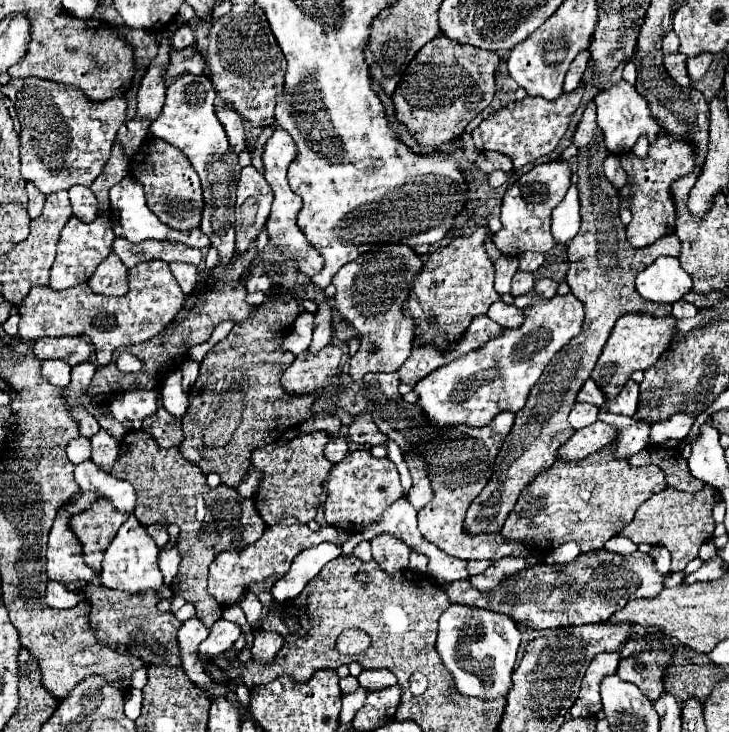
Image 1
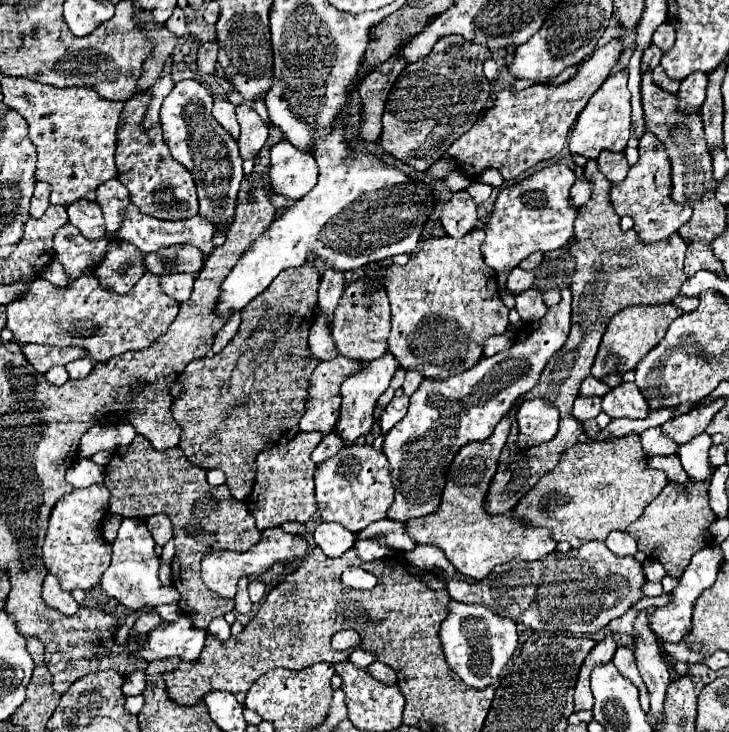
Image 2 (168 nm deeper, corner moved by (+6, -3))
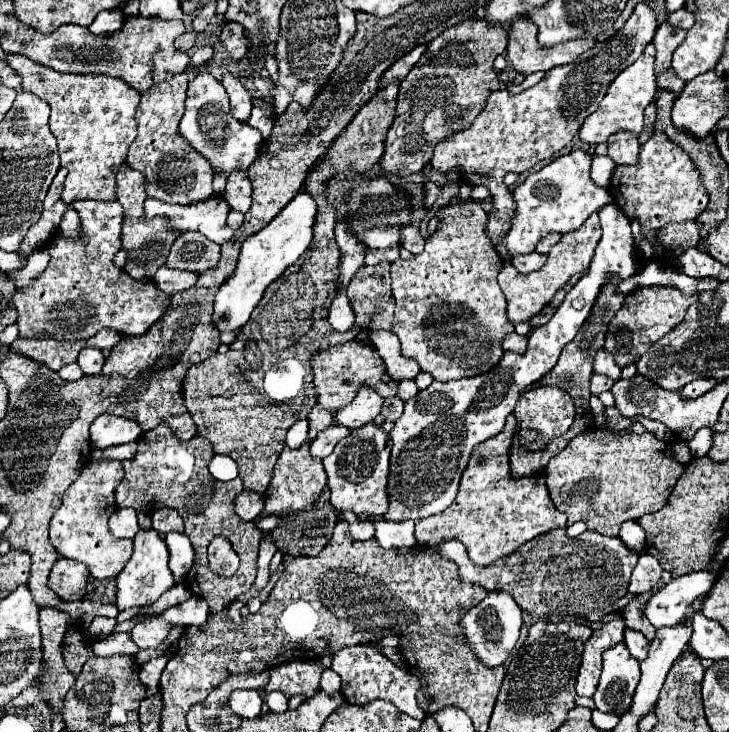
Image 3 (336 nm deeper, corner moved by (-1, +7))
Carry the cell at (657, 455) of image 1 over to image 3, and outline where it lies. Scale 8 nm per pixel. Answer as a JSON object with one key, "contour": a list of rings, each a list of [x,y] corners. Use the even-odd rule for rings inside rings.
{"contour":[[[676,442],[676,444],[674,444],[674,456],[676,456],[676,460],[682,462],[682,464],[688,464],[688,462],[692,460],[692,454],[690,454],[686,442]]]}

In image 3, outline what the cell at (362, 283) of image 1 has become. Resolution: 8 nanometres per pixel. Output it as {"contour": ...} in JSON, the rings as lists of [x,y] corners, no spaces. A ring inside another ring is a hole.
{"contour":[[[362,386],[358,396],[348,406],[340,408],[334,414],[334,420],[336,420],[336,424],[354,430],[354,428],[360,428],[360,426],[372,422],[380,414],[382,404],[384,404],[384,398],[376,390]]]}

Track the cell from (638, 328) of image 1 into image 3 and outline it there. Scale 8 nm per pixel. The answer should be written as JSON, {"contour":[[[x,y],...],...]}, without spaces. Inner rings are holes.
{"contour":[[[646,286],[636,290],[634,298],[628,300],[616,312],[606,332],[604,348],[614,354],[618,366],[634,364],[640,358],[640,354],[644,354],[650,348],[650,344],[654,344],[658,338],[666,336],[674,326],[678,326],[686,310],[696,302],[698,294],[682,294],[678,288],[672,286]]]}

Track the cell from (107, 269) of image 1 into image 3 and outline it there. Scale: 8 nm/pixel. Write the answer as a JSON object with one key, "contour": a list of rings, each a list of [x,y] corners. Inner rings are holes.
{"contour":[[[144,218],[124,224],[122,248],[128,252],[124,266],[134,280],[152,278],[160,266],[166,264],[170,246],[180,234],[166,226],[166,218]]]}

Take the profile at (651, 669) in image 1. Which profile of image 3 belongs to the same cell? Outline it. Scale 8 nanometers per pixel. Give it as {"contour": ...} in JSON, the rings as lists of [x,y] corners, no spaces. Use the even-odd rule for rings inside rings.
{"contour":[[[626,628],[626,632],[624,632],[624,642],[626,642],[630,654],[632,654],[636,660],[642,662],[642,660],[646,658],[646,652],[648,652],[650,642],[646,640],[646,636],[644,636],[642,632],[638,632],[638,630],[628,630],[628,628]]]}

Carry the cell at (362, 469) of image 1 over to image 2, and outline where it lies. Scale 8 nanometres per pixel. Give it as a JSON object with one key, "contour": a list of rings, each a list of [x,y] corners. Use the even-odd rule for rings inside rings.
{"contour":[[[369,444],[343,446],[339,454],[317,466],[315,472],[315,500],[323,522],[337,522],[349,532],[359,532],[371,522],[387,516],[395,494],[389,472],[389,460]]]}

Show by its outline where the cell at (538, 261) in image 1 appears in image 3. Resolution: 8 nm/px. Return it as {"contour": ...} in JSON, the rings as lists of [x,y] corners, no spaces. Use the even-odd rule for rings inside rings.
{"contour":[[[546,234],[546,236],[538,242],[536,252],[540,252],[540,254],[548,254],[548,250],[550,250],[560,238],[562,238],[562,234]]]}

